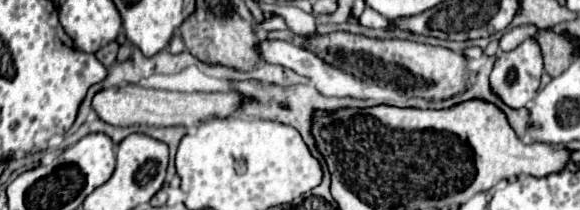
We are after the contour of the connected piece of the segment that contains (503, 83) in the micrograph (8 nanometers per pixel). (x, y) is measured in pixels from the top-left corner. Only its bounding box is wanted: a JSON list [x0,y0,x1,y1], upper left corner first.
[489,37,541,109]

